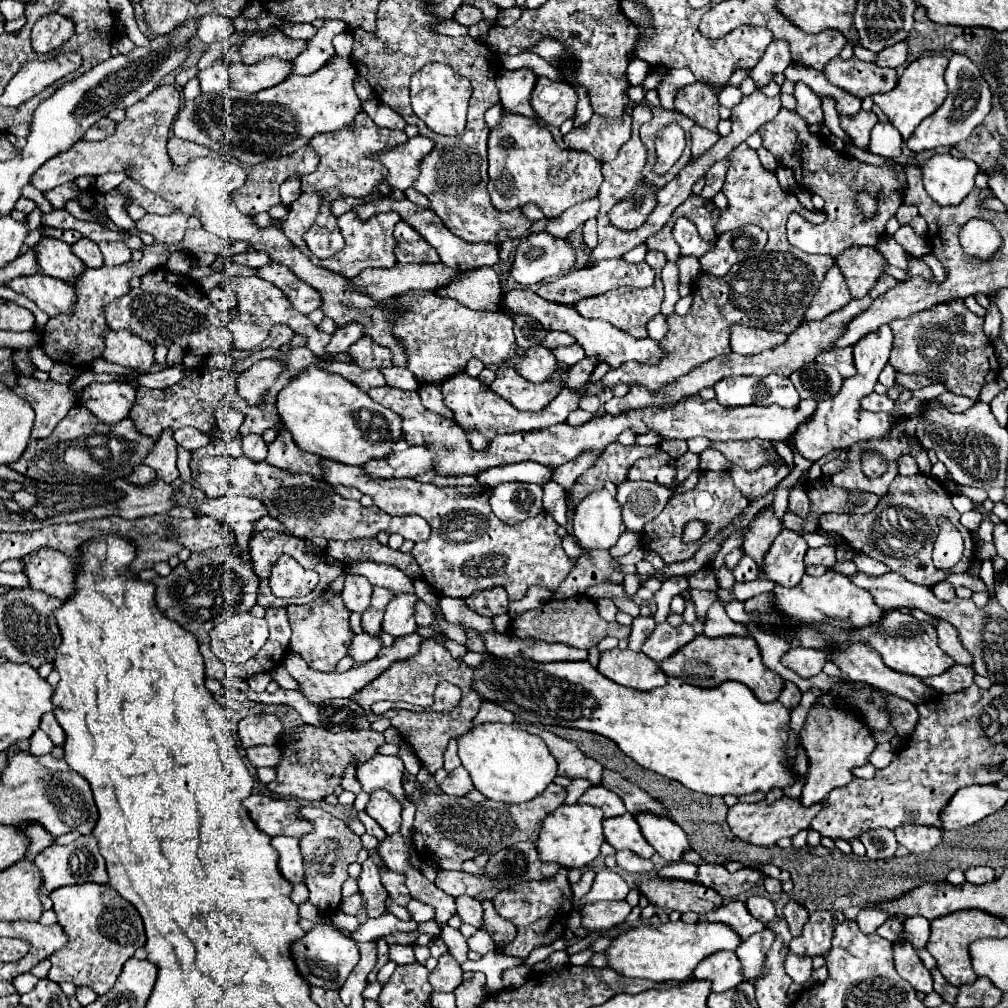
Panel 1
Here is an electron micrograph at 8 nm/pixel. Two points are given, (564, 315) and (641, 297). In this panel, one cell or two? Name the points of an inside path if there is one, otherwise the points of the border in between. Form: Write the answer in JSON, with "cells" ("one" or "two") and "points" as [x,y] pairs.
{"cells":"two","points":[[574,305],[575,310],[583,318],[607,321],[615,328],[626,332],[636,339],[648,337]]}

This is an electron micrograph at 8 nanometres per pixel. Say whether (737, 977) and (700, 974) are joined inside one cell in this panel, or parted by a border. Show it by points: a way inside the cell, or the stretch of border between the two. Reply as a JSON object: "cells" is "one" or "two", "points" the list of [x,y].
{"cells":"one","points":[[719,975]]}

